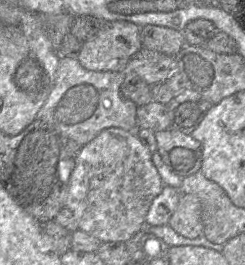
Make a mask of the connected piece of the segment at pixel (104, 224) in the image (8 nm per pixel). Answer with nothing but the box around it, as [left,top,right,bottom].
[65,127,164,243]

